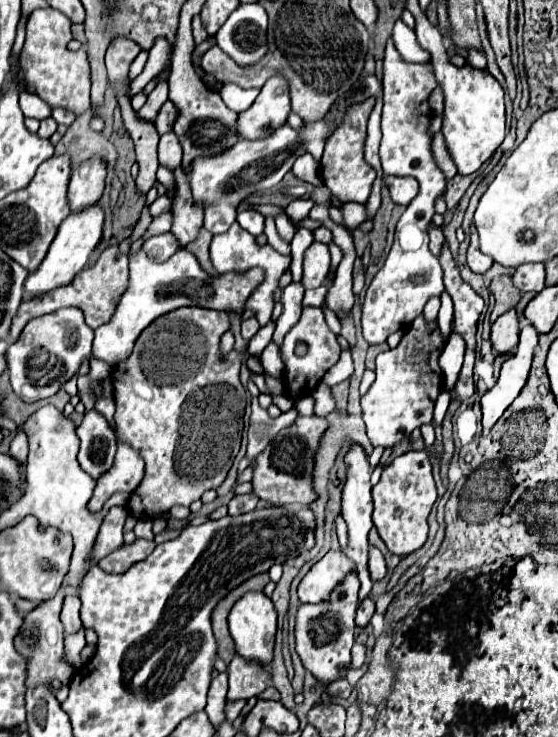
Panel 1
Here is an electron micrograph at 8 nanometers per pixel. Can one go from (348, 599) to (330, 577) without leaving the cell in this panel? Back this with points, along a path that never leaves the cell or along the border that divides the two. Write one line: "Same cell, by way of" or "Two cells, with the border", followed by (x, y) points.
Two cells, with the border (302, 604), (316, 604), (328, 602), (331, 599), (331, 594), (336, 590), (336, 587), (339, 587), (349, 574), (357, 572)

